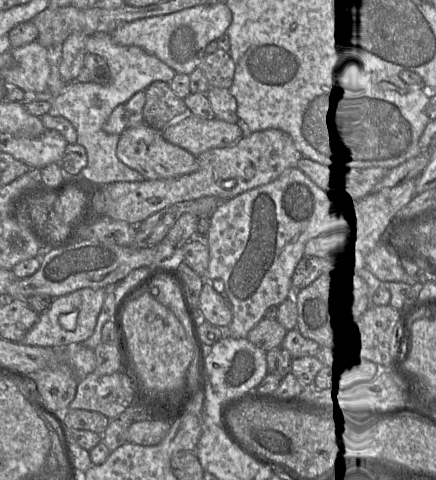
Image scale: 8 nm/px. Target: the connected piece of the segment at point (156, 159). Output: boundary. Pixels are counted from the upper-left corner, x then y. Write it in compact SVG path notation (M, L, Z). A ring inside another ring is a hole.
M145 122L138 127L127 127L120 134L116 155L123 164L139 172L145 180L176 178L191 174L198 169L197 157L167 142L162 130L154 129Z

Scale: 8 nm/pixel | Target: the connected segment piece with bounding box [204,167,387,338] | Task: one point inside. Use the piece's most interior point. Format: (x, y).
(255, 240)

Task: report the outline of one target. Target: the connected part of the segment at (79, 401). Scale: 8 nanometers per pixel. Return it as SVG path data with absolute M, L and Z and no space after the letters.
M119 371L109 375L99 375L92 372L78 381L75 397L68 409L97 411L109 419L114 419L132 405L132 394L133 390L127 377Z

